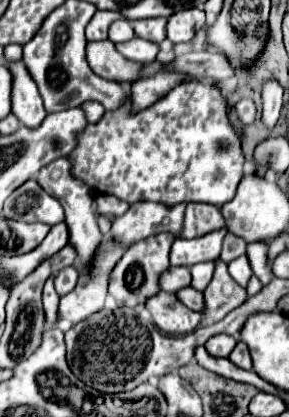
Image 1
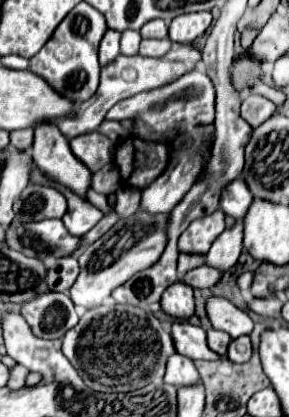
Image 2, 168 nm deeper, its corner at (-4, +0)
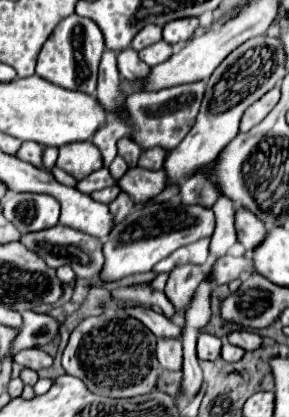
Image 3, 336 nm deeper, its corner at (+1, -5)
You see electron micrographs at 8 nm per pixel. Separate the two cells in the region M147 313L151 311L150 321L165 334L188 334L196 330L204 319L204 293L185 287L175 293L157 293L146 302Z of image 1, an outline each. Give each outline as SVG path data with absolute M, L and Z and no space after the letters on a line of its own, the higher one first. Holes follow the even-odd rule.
M190 286L180 289L176 295L188 309L200 314L204 312L205 303L203 291L199 291L194 289L193 286Z
M157 293L146 302L147 313L151 311L150 321L165 334L188 334L203 323L202 314L188 309L175 293Z

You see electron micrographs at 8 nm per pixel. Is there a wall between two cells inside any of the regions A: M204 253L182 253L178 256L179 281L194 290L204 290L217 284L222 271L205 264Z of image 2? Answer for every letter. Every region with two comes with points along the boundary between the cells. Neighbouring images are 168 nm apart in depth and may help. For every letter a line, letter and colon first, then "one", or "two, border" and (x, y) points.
A: two, border (203, 264), (190, 268), (179, 277)

